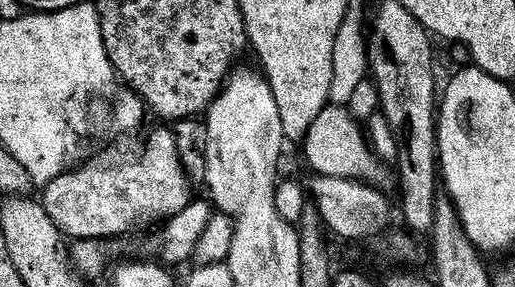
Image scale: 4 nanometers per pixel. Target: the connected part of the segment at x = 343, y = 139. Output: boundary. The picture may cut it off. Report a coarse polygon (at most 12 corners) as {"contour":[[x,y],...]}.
{"contour":[[326,103],[307,129],[318,175],[373,181],[383,166],[362,124]]}

